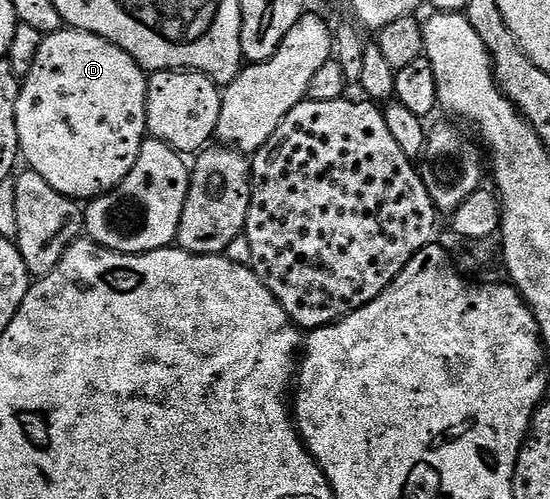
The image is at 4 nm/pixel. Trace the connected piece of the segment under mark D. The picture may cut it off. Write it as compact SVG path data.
M63 28L54 34L45 35L40 44L40 52L36 52L36 64L32 64L32 72L28 72L28 76L21 79L18 99L16 100L16 128L18 129L18 148L21 157L26 162L25 165L29 169L35 170L40 176L44 176L44 180L48 180L48 184L52 184L52 188L56 188L56 192L75 200L99 198L101 194L106 194L112 188L116 188L120 184L120 180L124 180L124 176L128 176L128 172L132 172L132 168L140 156L142 143L148 137L146 128L147 100L147 71L143 70L140 64L136 64L136 60L132 60L132 56L128 56L128 52L116 48L116 44L112 44L92 32L73 28Z

